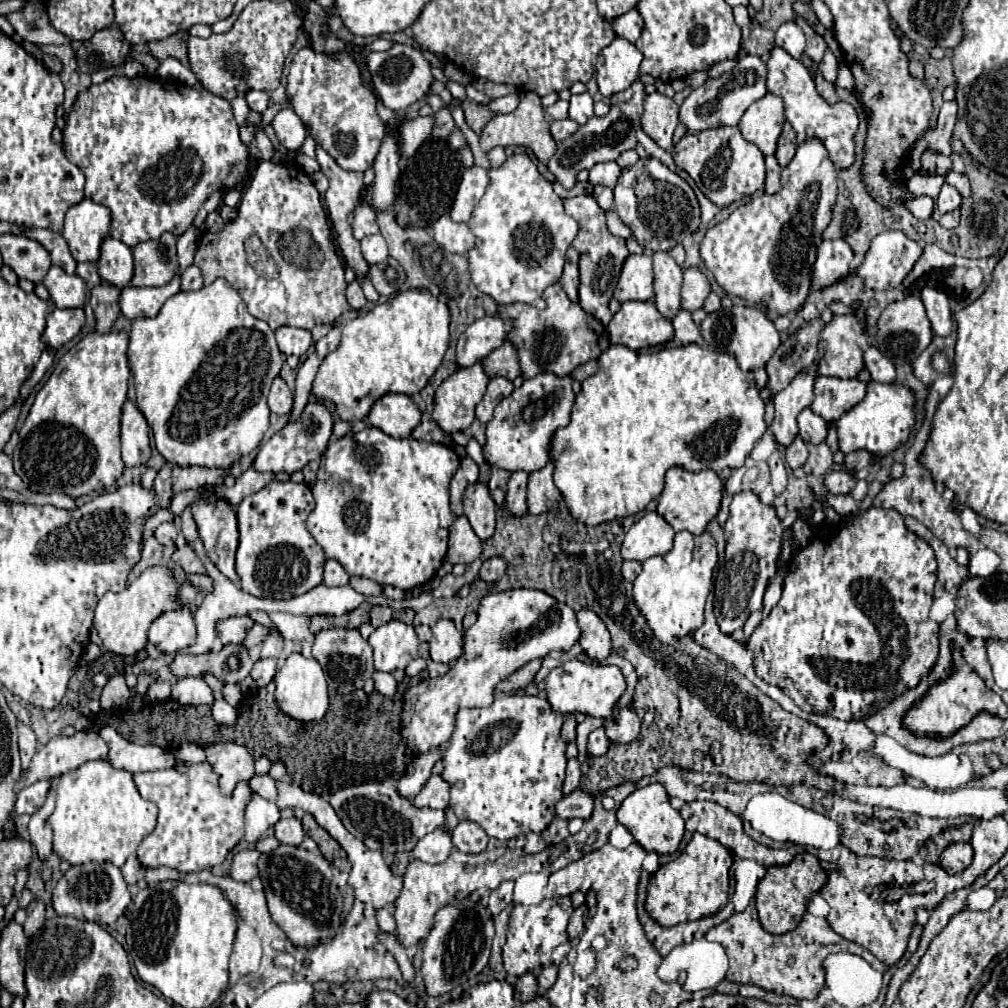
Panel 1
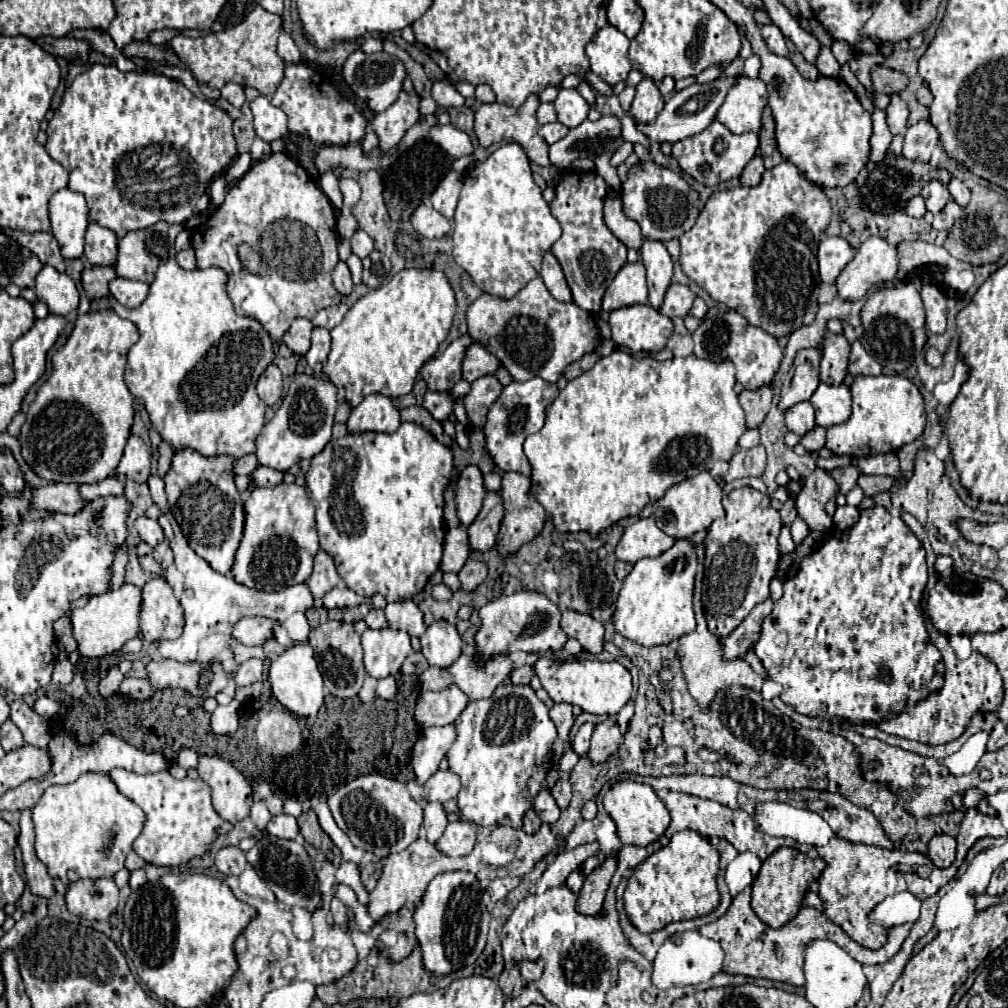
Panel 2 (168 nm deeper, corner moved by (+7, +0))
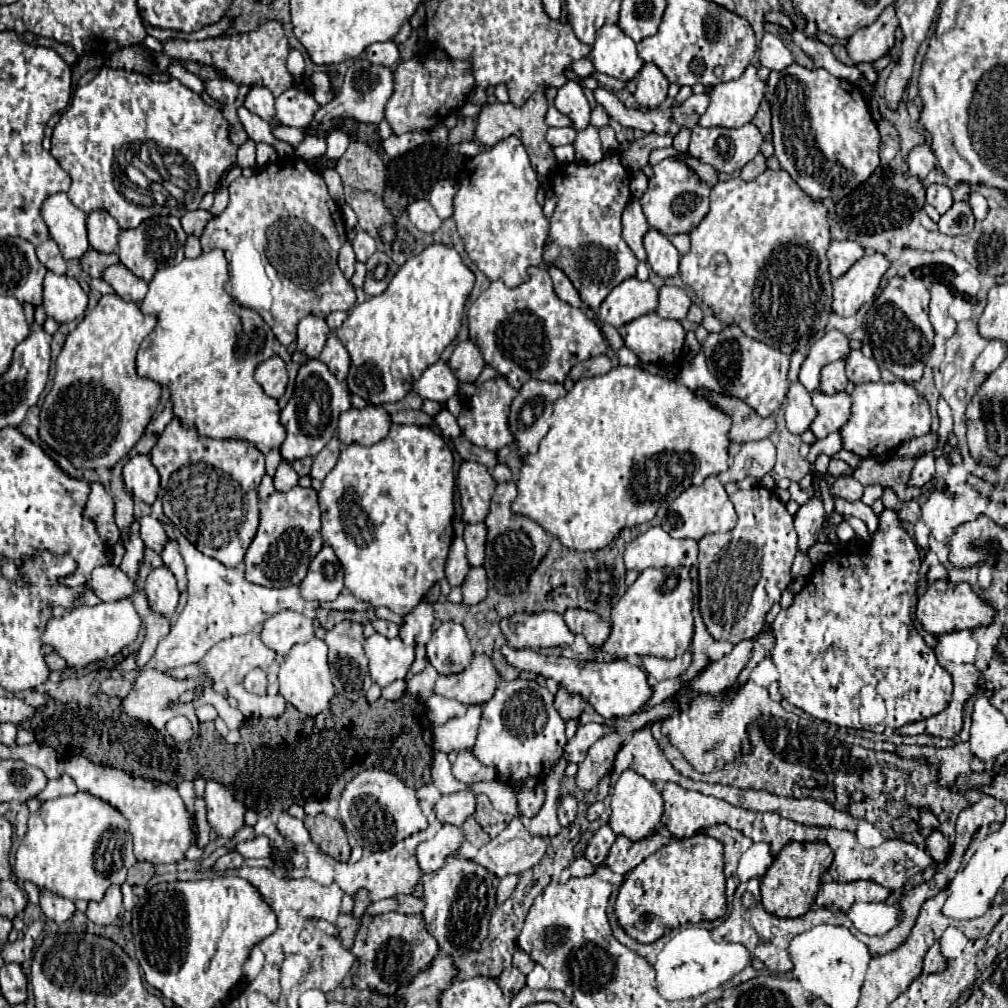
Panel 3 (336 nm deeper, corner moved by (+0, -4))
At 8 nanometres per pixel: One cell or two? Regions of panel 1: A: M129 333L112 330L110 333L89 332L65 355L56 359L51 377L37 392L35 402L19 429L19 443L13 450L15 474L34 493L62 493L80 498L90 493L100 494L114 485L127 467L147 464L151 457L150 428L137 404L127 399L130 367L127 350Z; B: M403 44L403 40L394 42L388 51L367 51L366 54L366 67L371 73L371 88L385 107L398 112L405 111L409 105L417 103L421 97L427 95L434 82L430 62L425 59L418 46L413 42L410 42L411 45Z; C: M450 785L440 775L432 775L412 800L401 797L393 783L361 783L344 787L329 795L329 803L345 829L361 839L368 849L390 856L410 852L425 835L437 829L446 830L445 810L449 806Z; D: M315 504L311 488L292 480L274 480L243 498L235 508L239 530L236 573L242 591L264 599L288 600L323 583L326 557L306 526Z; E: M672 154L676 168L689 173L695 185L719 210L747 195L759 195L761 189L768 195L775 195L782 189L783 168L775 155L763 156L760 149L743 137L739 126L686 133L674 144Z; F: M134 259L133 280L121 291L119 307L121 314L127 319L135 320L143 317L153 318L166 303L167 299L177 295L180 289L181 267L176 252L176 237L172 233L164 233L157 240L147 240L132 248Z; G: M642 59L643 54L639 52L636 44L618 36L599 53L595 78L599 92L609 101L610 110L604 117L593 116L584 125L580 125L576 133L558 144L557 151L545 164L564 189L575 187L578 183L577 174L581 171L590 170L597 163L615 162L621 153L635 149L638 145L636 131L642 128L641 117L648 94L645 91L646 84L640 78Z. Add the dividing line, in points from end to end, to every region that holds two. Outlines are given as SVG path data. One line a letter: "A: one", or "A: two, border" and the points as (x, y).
A: two, border (126, 398), (121, 405), (119, 423), (120, 451), (126, 466)
B: one
C: two, border (412, 800), (412, 804), (415, 807), (444, 810)
D: one
E: two, border (764, 156), (765, 172), (764, 188)
F: two, border (179, 274), (177, 273), (161, 286), (135, 286), (130, 284)
G: two, border (639, 78), (623, 90), (613, 93), (607, 99)

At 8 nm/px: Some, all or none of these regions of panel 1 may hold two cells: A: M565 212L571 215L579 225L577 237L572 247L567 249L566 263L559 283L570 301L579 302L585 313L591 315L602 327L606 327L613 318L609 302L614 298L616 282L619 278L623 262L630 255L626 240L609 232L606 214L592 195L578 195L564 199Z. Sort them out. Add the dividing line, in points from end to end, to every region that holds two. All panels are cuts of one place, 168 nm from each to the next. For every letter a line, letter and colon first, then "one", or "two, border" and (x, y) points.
A: two, border (572, 247), (579, 254), (577, 263), (579, 275), (578, 301)

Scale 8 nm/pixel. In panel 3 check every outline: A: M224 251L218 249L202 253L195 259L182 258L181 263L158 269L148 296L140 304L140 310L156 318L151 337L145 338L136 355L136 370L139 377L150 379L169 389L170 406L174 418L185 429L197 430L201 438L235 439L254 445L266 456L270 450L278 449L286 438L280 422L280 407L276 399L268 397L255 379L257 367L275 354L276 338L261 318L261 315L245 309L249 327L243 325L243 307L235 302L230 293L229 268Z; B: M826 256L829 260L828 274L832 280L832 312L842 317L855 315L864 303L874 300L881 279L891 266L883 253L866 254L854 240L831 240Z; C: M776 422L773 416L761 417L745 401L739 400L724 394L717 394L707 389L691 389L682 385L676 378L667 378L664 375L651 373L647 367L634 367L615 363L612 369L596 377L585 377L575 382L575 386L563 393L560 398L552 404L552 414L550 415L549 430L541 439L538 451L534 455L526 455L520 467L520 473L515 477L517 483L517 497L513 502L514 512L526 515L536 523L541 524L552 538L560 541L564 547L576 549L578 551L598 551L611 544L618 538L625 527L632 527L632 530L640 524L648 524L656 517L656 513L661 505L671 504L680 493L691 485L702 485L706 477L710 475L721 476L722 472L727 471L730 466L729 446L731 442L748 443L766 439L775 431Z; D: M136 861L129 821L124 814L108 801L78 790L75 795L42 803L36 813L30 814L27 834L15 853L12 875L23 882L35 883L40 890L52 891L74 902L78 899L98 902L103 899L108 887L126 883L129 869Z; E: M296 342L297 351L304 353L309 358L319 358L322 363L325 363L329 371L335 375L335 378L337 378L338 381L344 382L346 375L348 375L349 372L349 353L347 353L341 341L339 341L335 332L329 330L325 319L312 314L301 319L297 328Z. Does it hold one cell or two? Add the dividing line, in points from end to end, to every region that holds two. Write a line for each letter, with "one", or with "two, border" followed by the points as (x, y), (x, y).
A: one
B: two, border (865, 255), (859, 258), (843, 274), (832, 280)
C: two, border (695, 391), (709, 396), (730, 417), (731, 426), (728, 430), (728, 436), (732, 441)
D: one
E: two, border (330, 331), (318, 354), (319, 357)

